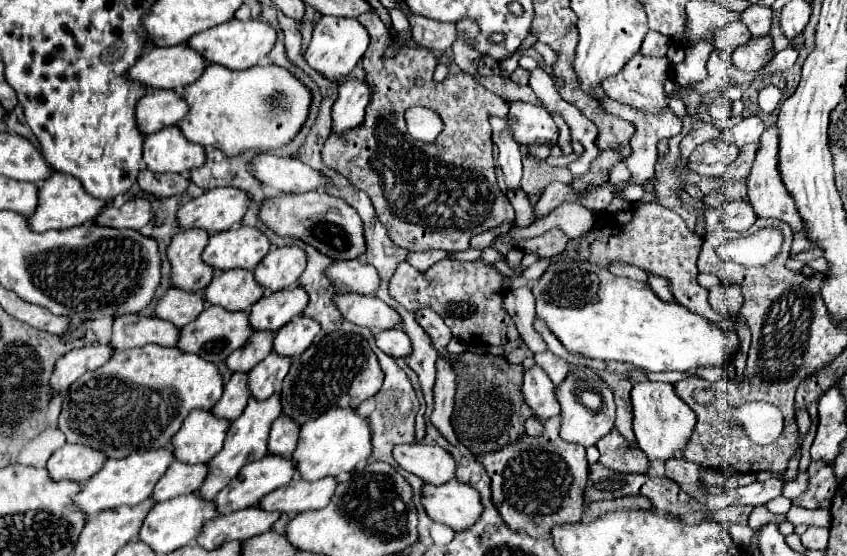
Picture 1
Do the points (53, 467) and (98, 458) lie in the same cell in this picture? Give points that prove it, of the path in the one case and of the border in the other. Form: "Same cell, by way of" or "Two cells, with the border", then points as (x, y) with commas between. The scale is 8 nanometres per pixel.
Same cell, by way of (76, 464)

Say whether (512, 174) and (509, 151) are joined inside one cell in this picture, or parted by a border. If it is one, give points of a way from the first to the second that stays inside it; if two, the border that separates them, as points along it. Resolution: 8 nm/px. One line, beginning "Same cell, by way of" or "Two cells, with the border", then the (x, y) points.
Same cell, by way of (513, 173)

